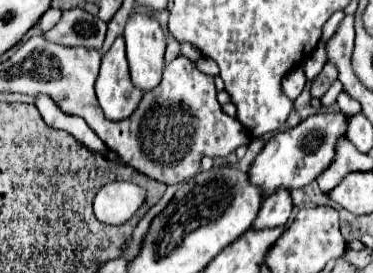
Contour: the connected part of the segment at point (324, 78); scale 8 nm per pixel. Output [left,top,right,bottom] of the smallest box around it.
[311,63,337,97]

